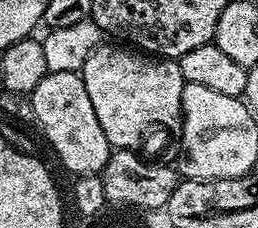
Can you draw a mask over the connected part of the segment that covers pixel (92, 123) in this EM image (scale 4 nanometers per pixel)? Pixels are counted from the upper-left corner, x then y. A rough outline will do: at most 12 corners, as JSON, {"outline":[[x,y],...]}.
{"outline":[[80,72],[27,103],[67,171],[104,173],[111,146]]}

